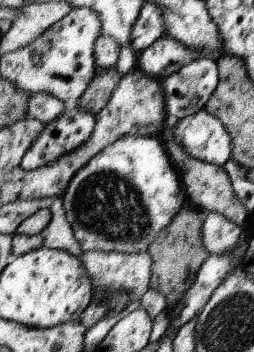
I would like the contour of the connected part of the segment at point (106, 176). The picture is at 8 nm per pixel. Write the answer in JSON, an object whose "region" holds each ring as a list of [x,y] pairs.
{"region":[[[159,136],[119,138],[114,144],[100,151],[74,176],[62,197],[67,219],[74,229],[76,240],[82,245],[83,252],[100,250],[124,254],[148,252],[150,245],[174,220],[182,205],[188,202],[178,171]]]}

